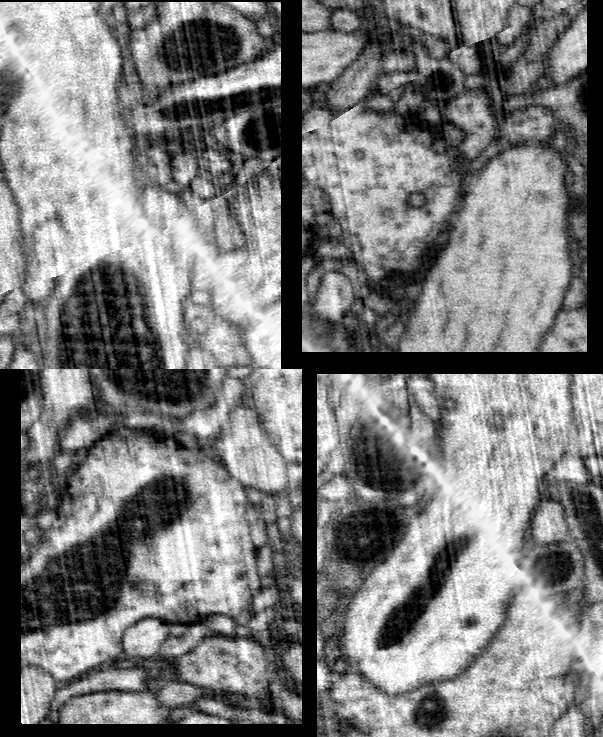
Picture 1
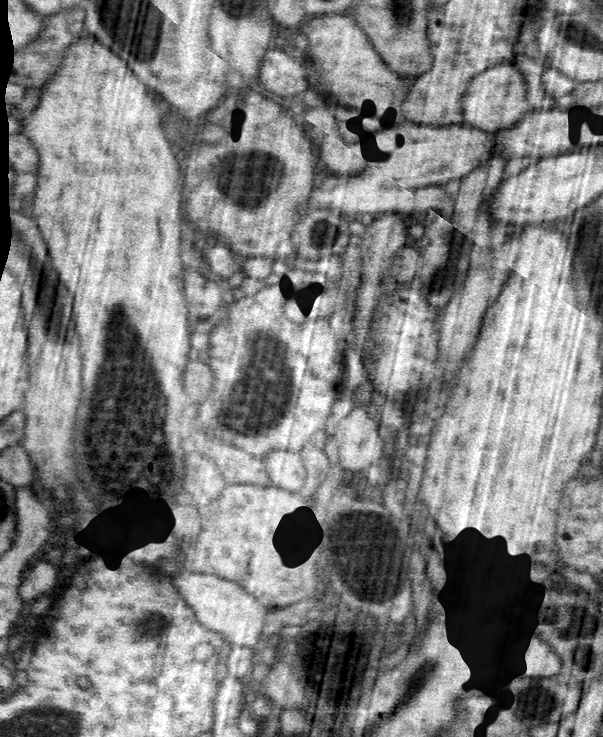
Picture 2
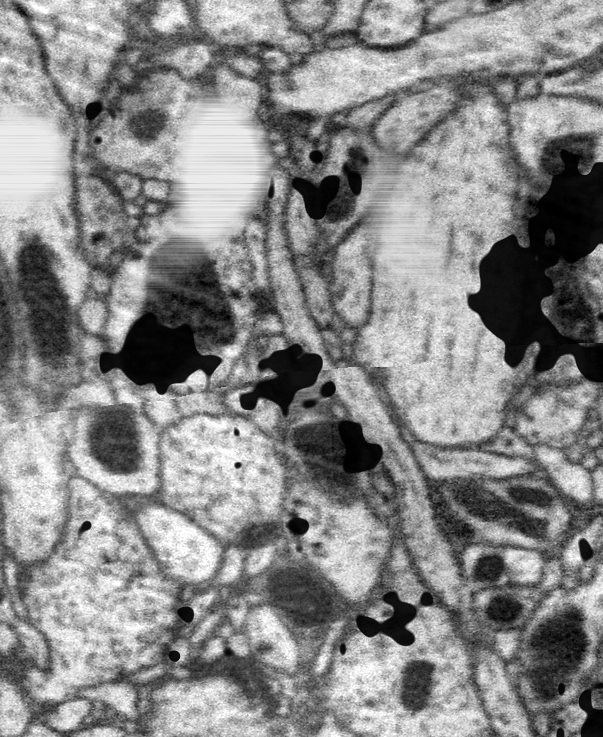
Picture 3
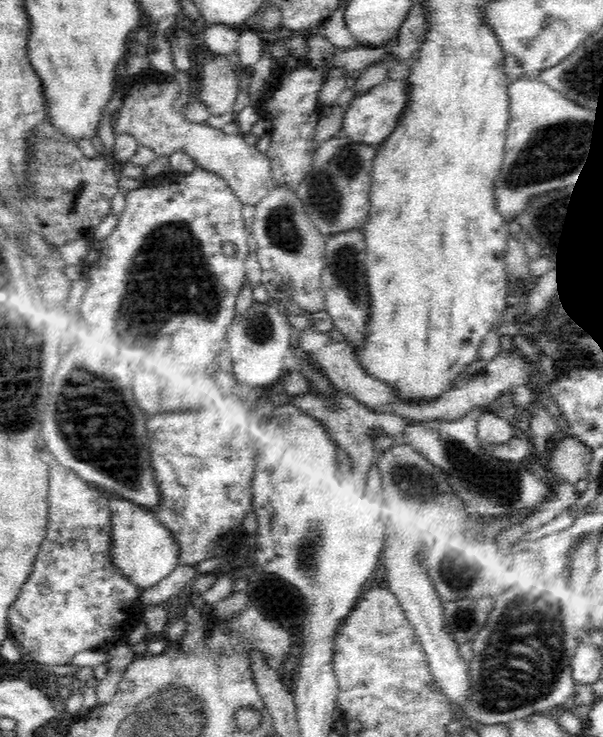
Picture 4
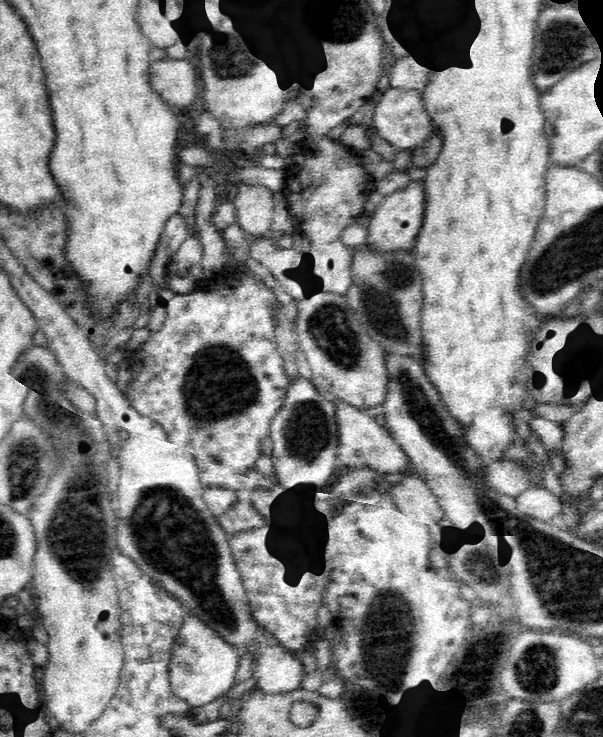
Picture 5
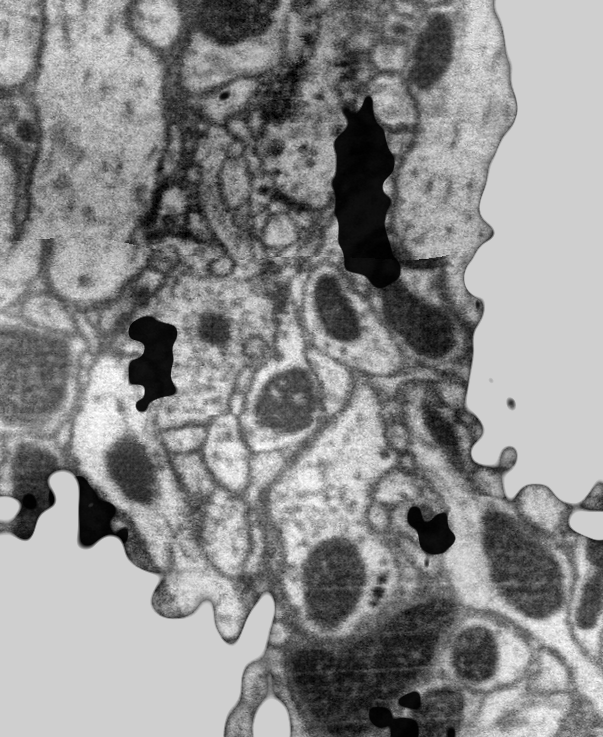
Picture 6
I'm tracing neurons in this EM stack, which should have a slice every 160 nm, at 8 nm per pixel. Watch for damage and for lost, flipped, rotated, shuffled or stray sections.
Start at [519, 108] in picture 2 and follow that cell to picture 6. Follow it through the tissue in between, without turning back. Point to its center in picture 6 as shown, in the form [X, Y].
[389, 97]

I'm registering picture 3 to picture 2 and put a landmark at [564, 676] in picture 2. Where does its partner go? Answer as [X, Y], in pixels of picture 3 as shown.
[541, 568]

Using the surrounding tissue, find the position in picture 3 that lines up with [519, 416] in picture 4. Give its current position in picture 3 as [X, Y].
[555, 425]

